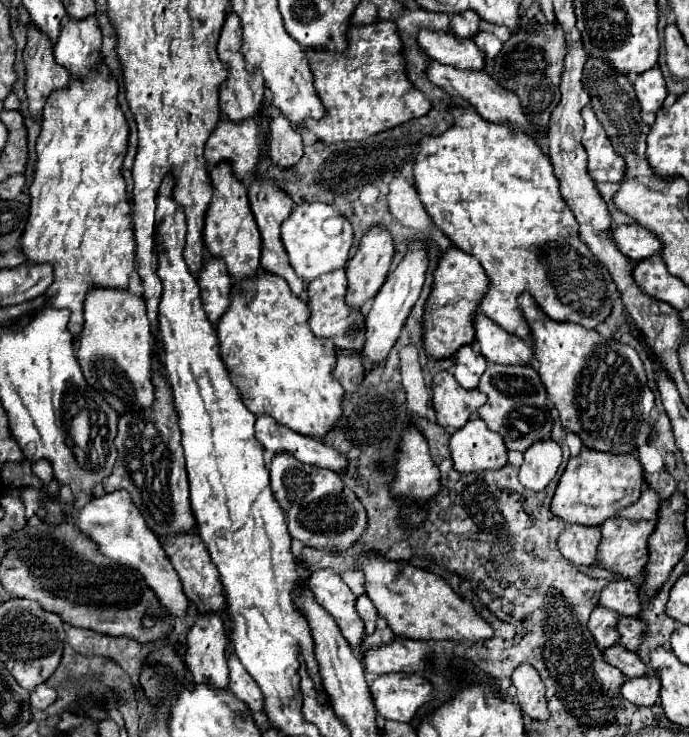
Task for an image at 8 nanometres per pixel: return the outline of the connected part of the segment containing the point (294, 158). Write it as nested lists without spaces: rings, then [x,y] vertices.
[[[276,117],[270,123],[270,141],[268,141],[268,153],[270,159],[276,167],[292,167],[300,161],[302,157],[302,137],[298,127],[294,127],[288,119],[284,117]]]

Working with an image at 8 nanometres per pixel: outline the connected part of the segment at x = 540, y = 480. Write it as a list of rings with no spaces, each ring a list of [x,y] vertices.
[[[536,441],[524,451],[520,483],[526,489],[542,491],[556,475],[562,461],[562,449],[556,441]]]

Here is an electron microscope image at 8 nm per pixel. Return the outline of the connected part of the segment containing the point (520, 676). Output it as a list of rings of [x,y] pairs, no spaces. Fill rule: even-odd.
[[[524,663],[512,673],[512,683],[516,687],[516,699],[520,703],[522,715],[534,721],[546,721],[548,709],[544,697],[544,683],[538,671],[532,665]]]

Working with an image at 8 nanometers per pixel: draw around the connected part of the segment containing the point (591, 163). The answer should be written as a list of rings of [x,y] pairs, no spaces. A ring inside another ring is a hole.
[[[590,105],[582,109],[582,119],[586,123],[582,145],[588,153],[588,175],[596,183],[604,183],[604,181],[620,183],[626,169],[624,161],[614,153],[612,143]]]

